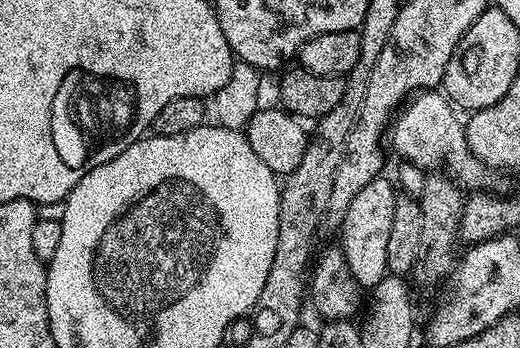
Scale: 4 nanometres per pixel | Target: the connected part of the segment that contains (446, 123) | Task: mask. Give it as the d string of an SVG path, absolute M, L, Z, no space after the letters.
M436 89L419 92L411 96L393 118L390 124L390 147L392 139L392 147L401 155L399 157L401 160L412 163L415 167L443 169L457 187L468 193L476 193L487 188L484 186L491 181L493 172L482 161L478 161L478 157L474 157L474 153L470 153L464 136L464 123L459 117L461 118L457 108L453 106L447 95Z

